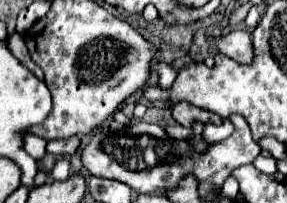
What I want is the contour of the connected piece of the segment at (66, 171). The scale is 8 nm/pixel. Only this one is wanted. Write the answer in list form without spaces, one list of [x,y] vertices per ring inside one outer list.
[[[60,159],[52,169],[52,177],[55,181],[64,181],[70,176],[70,164],[67,159]]]

